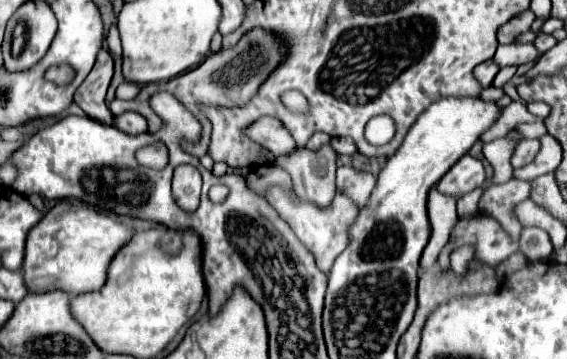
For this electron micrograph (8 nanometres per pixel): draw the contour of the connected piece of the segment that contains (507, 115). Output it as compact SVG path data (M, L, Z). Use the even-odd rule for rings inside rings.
M512 101L508 107L504 107L504 111L502 111L500 119L494 123L494 127L482 135L482 141L500 139L500 137L508 135L516 125L520 125L520 123L532 123L533 121L537 121L537 117L532 117L528 113L528 109L526 109L524 103Z

